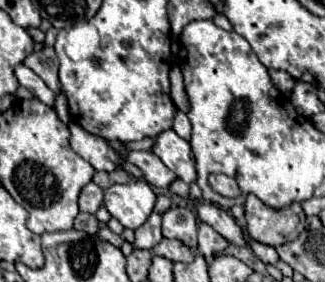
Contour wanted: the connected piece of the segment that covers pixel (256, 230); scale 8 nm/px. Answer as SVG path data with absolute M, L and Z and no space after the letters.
M249 194L245 200L247 232L253 240L269 246L281 246L295 240L305 228L305 212L301 204L293 202L285 208L269 208L257 196Z

